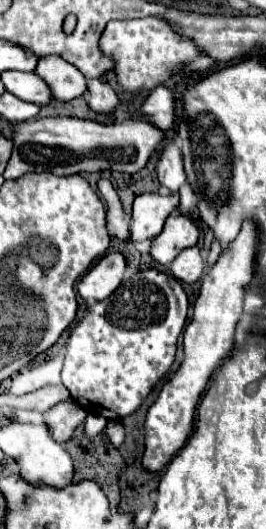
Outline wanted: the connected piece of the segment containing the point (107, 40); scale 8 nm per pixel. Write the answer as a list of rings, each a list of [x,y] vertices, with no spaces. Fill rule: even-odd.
[[[148,16],[142,20],[112,20],[108,22],[102,38],[100,48],[106,56],[114,58],[114,72],[118,78],[118,84],[124,90],[136,92],[136,90],[154,90],[156,86],[164,84],[172,74],[178,72],[178,66],[184,62],[194,60],[198,54],[198,48],[194,42],[178,36],[168,22]]]

